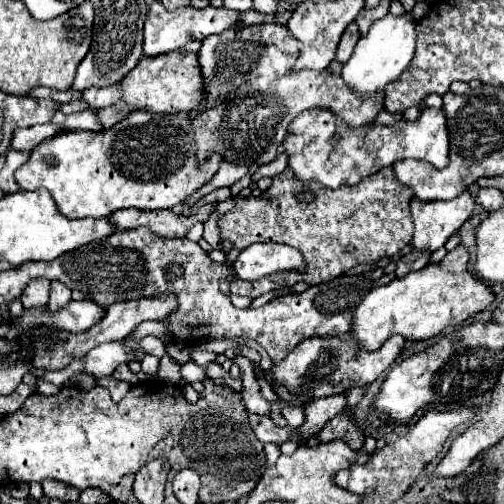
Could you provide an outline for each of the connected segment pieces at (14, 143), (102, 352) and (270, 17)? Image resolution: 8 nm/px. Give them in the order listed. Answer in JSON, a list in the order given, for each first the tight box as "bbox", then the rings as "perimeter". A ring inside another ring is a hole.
[{"bbox":[9,124,59,152],"perimeter":[[[37,124],[29,128],[17,128],[13,132],[9,150],[21,150],[21,152],[31,152],[39,142],[59,134],[59,126],[49,126],[49,124]]]},{"bbox":[83,342,131,378],"perimeter":[[[119,342],[99,344],[83,356],[83,362],[85,362],[83,370],[91,374],[93,378],[105,378],[105,376],[111,376],[119,364],[129,362],[129,360],[131,358],[127,358],[127,352],[123,350]]]},{"bbox":[239,10,276,26],"perimeter":[[[250,10],[241,13],[239,21],[244,25],[250,26],[262,23],[276,23],[276,14],[261,14],[257,11]]]}]

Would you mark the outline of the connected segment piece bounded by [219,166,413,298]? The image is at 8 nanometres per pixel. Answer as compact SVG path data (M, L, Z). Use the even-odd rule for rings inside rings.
M391 166L387 170L379 170L371 178L359 182L359 186L343 186L339 190L323 190L323 186L303 186L303 182L295 182L291 170L283 170L273 178L267 196L249 196L235 198L235 210L227 212L221 218L219 230L221 240L231 242L233 246L253 244L253 242L281 242L297 248L307 264L305 274L283 272L269 274L252 282L243 282L239 278L231 284L231 294L257 298L269 290L281 288L285 284L295 284L305 280L309 284L327 282L339 274L345 274L358 264L373 264L381 258L395 256L405 244L411 240L411 190L399 186L391 174ZM299 192L311 192L315 198L311 202L299 202Z

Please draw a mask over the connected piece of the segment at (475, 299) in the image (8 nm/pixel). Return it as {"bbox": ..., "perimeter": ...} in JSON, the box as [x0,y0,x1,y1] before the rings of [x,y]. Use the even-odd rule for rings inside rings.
{"bbox":[349,246,493,350],"perimeter":[[[457,246],[453,252],[447,252],[441,262],[427,264],[417,272],[409,272],[403,278],[373,288],[353,308],[349,338],[355,340],[361,350],[379,350],[393,334],[399,334],[409,342],[429,340],[439,336],[447,326],[461,324],[469,316],[485,310],[491,304],[493,294],[481,280],[467,272],[467,262],[469,252],[463,246]]]}

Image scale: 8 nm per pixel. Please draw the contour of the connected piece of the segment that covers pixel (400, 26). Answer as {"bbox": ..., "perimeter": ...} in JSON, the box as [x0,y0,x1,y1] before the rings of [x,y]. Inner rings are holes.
{"bbox":[341,14,415,96],"perimeter":[[[387,14],[385,18],[373,22],[369,32],[363,38],[359,38],[353,58],[343,66],[341,78],[351,92],[363,96],[377,94],[407,70],[407,66],[413,60],[413,54],[415,54],[415,22],[409,22],[405,14],[403,16]]]}

